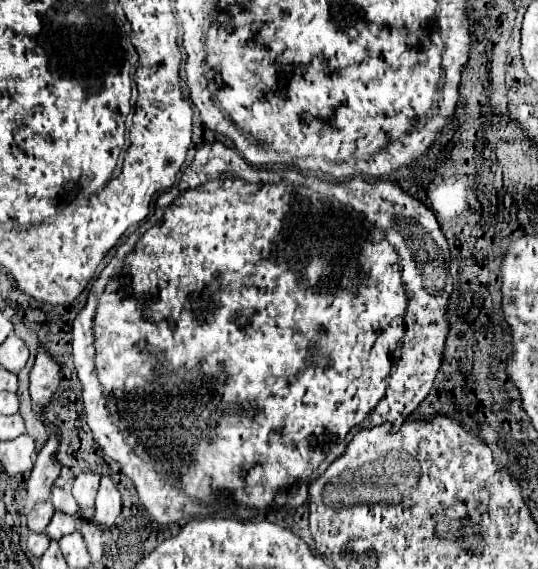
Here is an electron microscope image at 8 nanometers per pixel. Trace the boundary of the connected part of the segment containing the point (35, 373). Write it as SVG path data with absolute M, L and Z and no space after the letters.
M39 348L35 366L31 370L31 386L29 386L31 400L35 404L35 412L41 412L49 406L49 400L53 392L57 390L59 382L61 382L59 364L43 348Z

